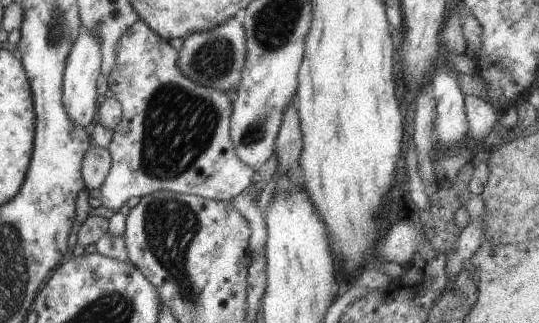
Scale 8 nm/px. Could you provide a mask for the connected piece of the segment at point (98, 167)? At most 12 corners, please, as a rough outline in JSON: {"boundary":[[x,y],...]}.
{"boundary":[[90,145],[82,161],[86,189],[103,185],[112,166],[107,148]]}

